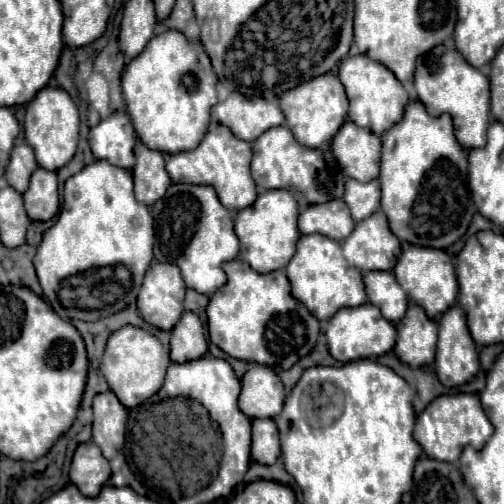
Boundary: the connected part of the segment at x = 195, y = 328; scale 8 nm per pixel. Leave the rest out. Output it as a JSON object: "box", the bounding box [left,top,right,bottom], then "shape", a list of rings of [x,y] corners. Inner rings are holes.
{"box":[170,313,208,363],"shape":[[[182,313],[182,319],[172,329],[170,339],[170,359],[174,363],[188,363],[206,355],[208,343],[204,337],[202,321],[196,313]]]}

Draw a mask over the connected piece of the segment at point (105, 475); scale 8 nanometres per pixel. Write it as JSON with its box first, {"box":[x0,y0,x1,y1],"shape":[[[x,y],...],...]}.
{"box":[70,443,110,497],"shape":[[[96,443],[78,445],[70,467],[70,481],[80,489],[82,495],[96,497],[100,489],[108,483],[110,475],[110,463],[104,459]]]}

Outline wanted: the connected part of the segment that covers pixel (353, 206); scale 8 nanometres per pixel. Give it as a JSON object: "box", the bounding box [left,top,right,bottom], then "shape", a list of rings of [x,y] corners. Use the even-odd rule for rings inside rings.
{"box":[344,179,380,221],"shape":[[[348,179],[344,201],[350,207],[354,221],[362,221],[364,217],[370,217],[372,213],[376,213],[376,209],[380,209],[380,183],[378,183],[378,179],[368,181],[368,183]]]}

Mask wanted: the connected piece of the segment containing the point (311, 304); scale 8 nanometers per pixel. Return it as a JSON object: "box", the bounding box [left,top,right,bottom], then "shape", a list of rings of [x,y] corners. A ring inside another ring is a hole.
{"box":[286,235,366,321],"shape":[[[302,235],[296,245],[296,253],[286,267],[286,273],[292,283],[292,297],[304,303],[308,311],[320,321],[330,319],[342,307],[356,307],[366,303],[362,271],[350,267],[344,261],[340,243],[324,235]]]}

